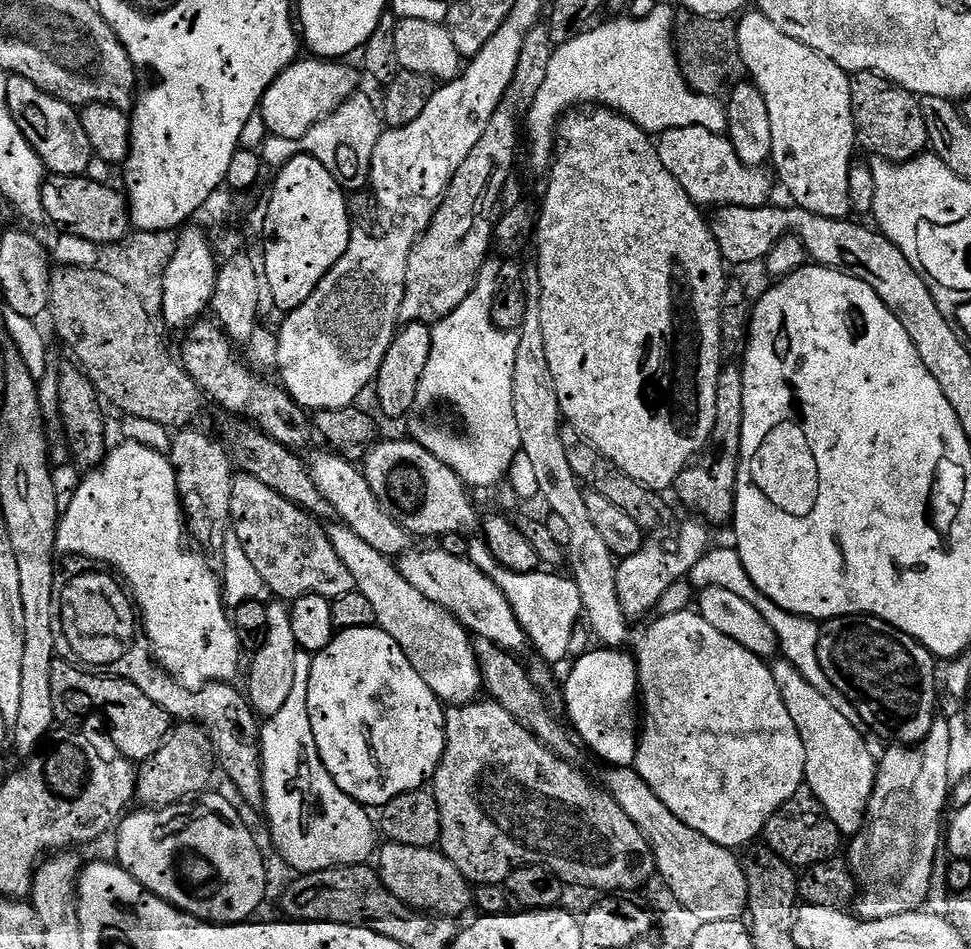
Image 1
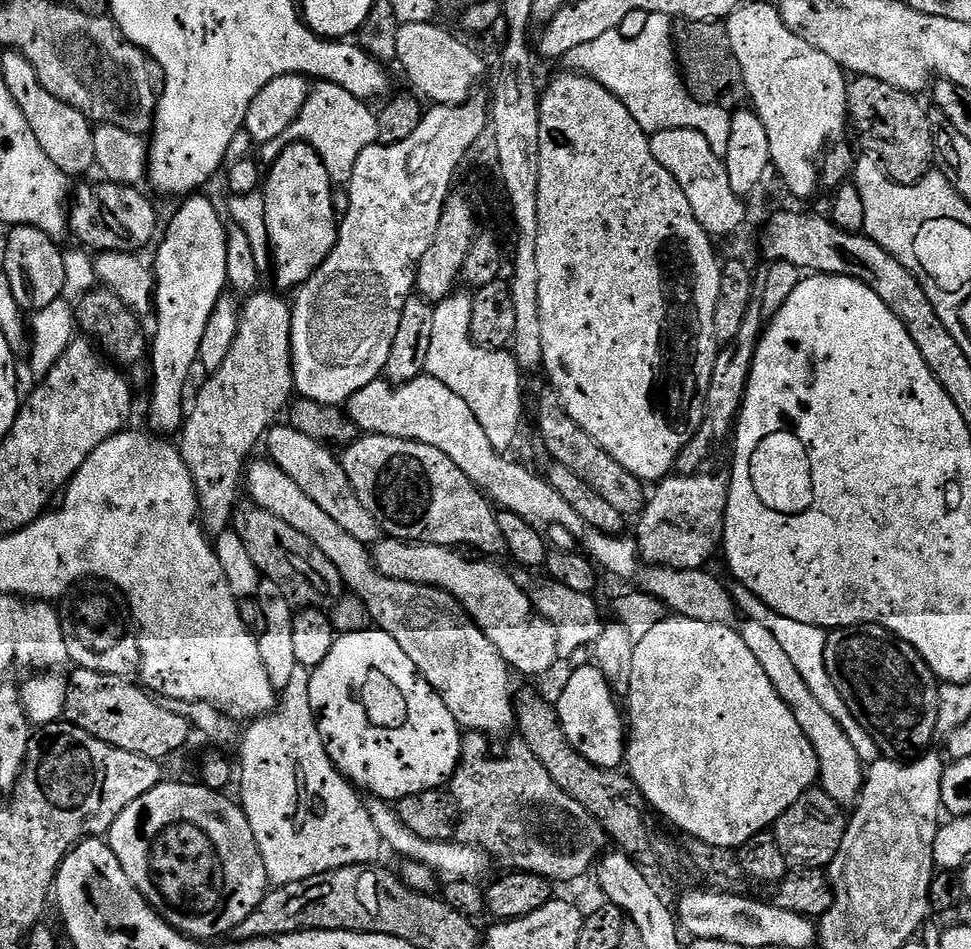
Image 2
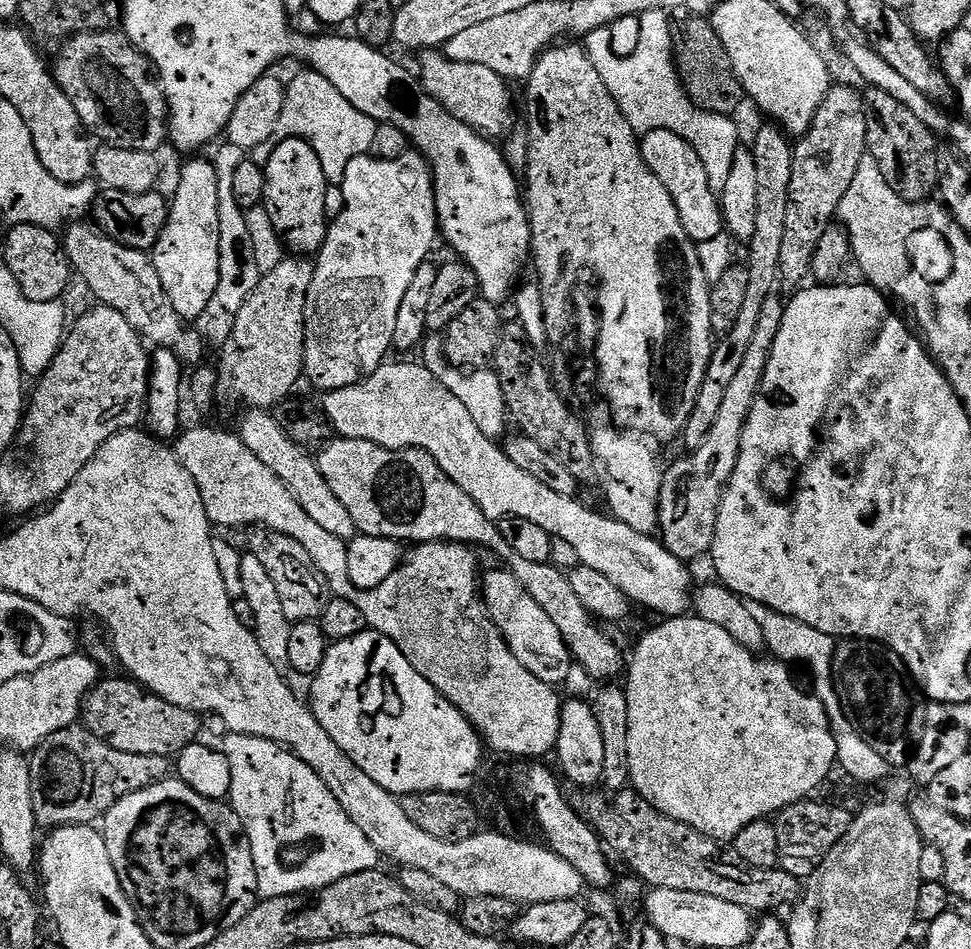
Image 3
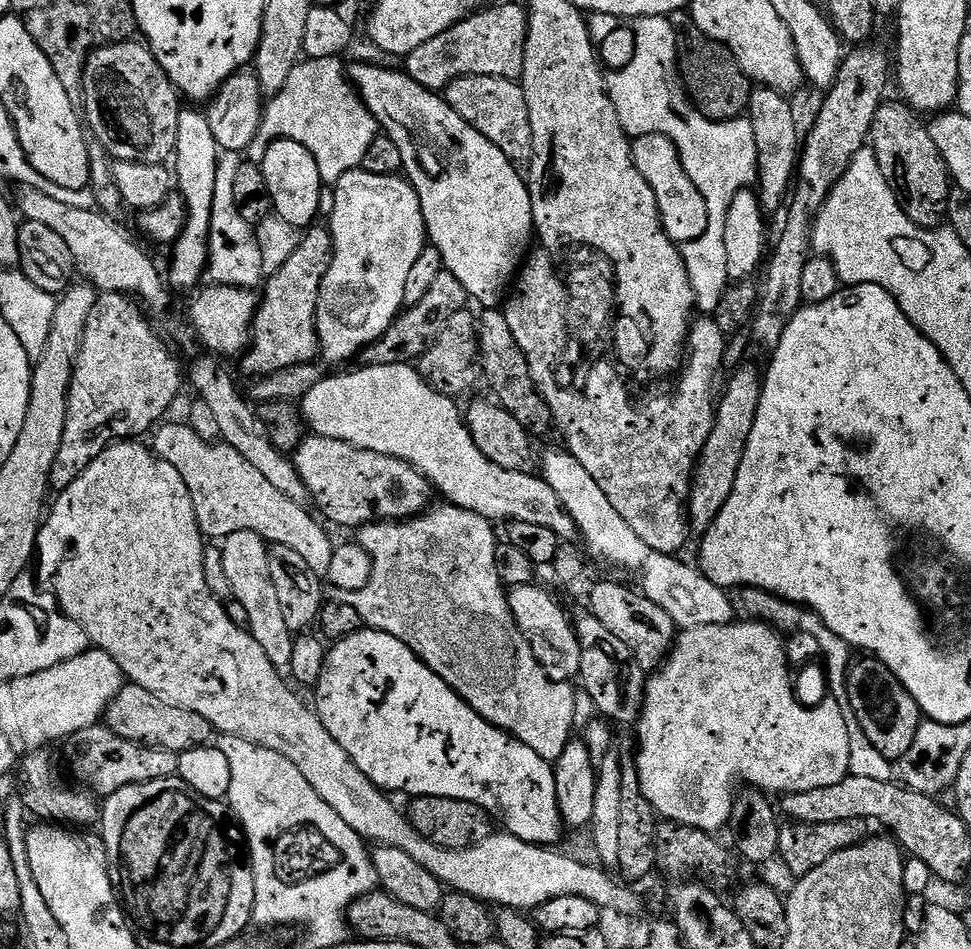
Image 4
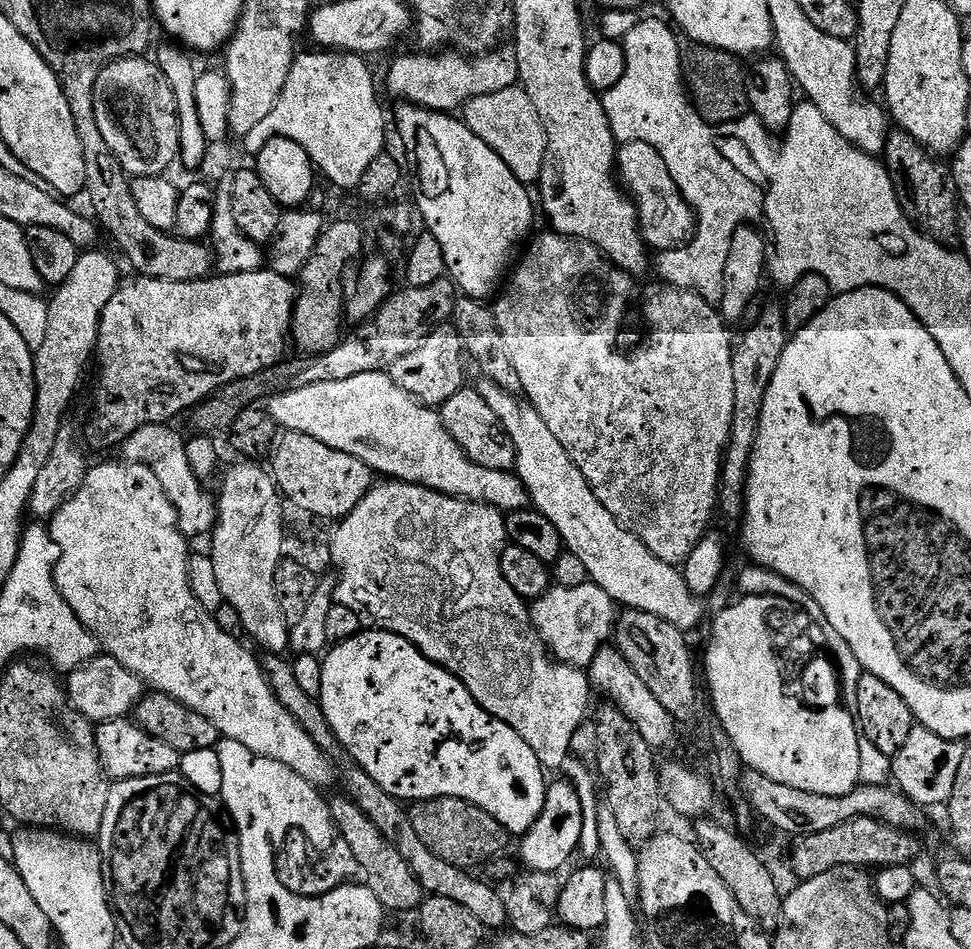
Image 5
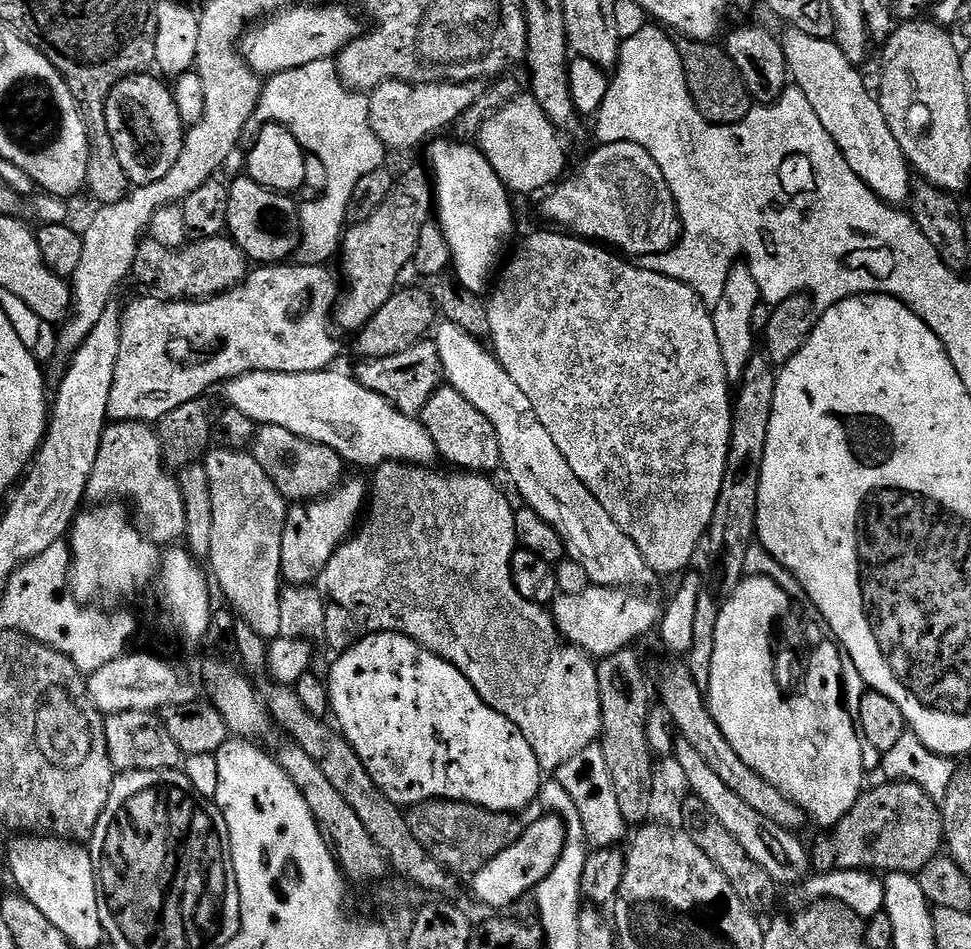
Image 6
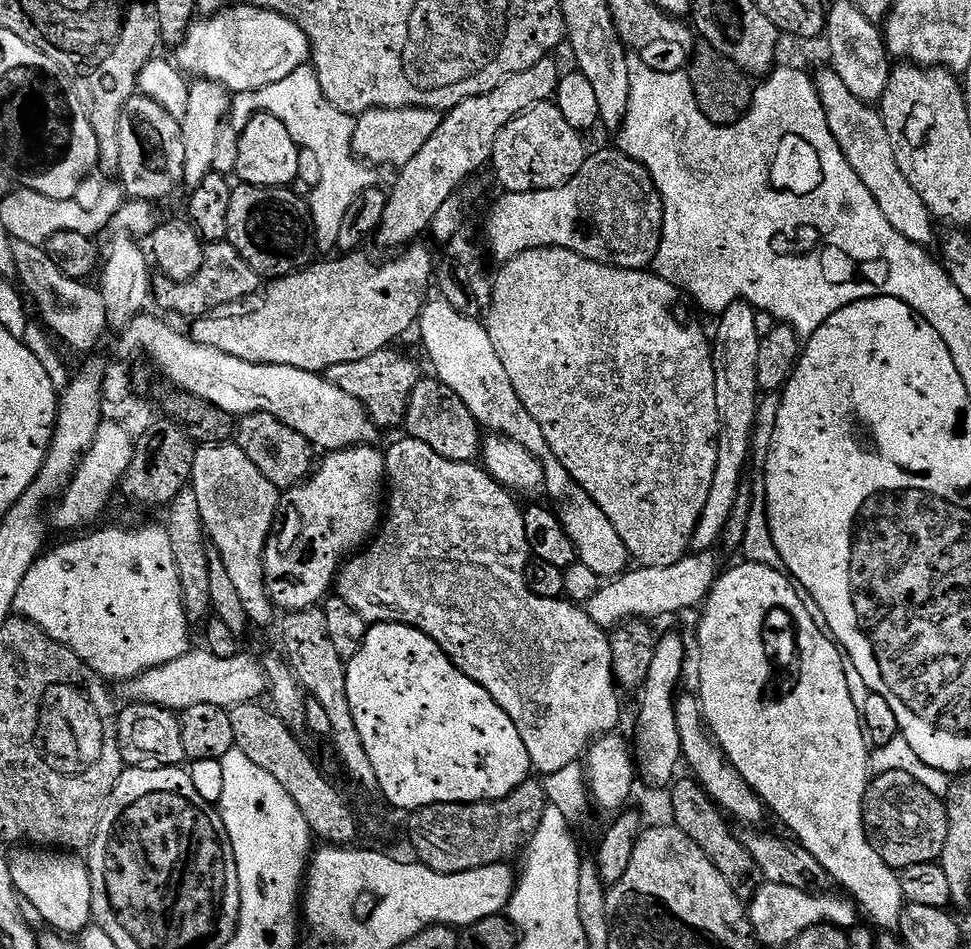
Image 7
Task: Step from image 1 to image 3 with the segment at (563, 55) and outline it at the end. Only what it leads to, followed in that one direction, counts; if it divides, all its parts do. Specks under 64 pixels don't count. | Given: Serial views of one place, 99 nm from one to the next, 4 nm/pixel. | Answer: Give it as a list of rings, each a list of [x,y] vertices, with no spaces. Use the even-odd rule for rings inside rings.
[[[664,10],[646,12],[640,16],[641,37],[638,50],[635,50],[634,54],[630,54],[629,57],[616,57],[612,53],[609,27],[599,28],[588,35],[586,51],[590,62],[594,62],[594,70],[598,70],[598,74],[602,74],[602,82],[606,82],[606,90],[610,90],[614,102],[618,102],[626,122],[630,122],[632,129],[638,134],[650,130],[670,130],[674,134],[686,138],[686,142],[690,142],[690,146],[694,146],[694,150],[698,150],[698,158],[702,158],[702,166],[706,166],[708,185],[713,192],[719,194],[724,191],[726,186],[726,178],[730,175],[730,166],[734,166],[734,154],[737,148],[741,147],[740,132],[736,129],[735,119],[702,110],[688,97],[688,92],[684,89],[680,75],[676,72],[676,58],[672,54],[674,24],[673,21],[668,21],[668,16],[669,13]]]

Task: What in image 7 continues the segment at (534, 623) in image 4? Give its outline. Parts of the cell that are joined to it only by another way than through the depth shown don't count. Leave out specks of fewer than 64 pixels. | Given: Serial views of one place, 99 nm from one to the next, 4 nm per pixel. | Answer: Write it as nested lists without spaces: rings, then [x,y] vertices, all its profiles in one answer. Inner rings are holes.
[[[715,551],[692,552],[683,556],[674,566],[633,567],[609,579],[598,590],[598,594],[590,598],[586,606],[587,614],[599,628],[611,630],[617,624],[633,618],[647,618],[656,622],[659,616],[672,616],[675,612],[686,611],[687,608],[699,609],[722,572],[716,555]]]

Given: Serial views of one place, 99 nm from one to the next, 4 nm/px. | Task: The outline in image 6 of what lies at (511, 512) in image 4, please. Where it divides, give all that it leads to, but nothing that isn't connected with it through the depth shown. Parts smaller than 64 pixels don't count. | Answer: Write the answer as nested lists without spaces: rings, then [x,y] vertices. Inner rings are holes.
[[[337,370],[323,372],[303,372],[302,374],[282,374],[281,372],[248,372],[245,376],[227,381],[222,391],[233,408],[242,410],[246,418],[256,421],[257,425],[273,424],[290,430],[307,440],[330,446],[349,465],[361,464],[367,470],[375,470],[388,460],[401,460],[403,464],[428,466],[437,459],[438,453],[434,438],[415,416],[402,414],[382,394],[374,394],[355,375]]]

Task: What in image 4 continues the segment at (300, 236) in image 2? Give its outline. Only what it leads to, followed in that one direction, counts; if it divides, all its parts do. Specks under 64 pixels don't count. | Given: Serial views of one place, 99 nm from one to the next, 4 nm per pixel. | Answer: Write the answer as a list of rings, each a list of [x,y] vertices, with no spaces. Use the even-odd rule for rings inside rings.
[[[276,140],[268,147],[259,165],[266,178],[266,190],[270,190],[273,213],[295,228],[307,230],[313,227],[320,212],[320,195],[326,192],[318,162],[314,162],[314,154],[310,154],[302,142]]]

